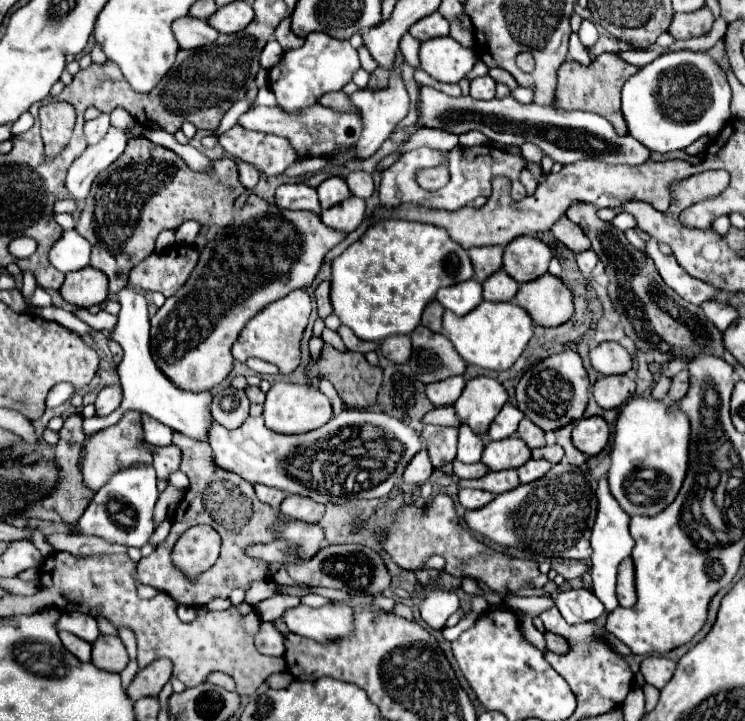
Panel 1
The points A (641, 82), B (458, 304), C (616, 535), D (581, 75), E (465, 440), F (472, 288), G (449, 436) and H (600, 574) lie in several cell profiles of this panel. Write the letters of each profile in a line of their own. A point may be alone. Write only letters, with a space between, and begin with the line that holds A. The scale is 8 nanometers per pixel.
A
B F
C H
D
E
G

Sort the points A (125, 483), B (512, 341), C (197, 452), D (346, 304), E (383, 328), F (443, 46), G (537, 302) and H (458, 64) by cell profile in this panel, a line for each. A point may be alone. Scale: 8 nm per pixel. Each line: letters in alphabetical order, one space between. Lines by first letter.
A
B
C
D E
F H
G

